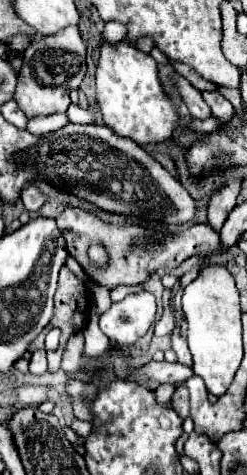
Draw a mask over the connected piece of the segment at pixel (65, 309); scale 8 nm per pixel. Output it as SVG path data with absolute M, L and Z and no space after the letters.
M69 267L61 269L59 275L59 287L55 291L55 311L53 317L49 321L49 325L39 333L39 337L35 341L31 341L29 351L37 351L43 349L43 341L49 329L61 329L61 339L59 339L59 347L55 351L47 351L47 361L49 361L49 371L57 371L61 365L61 353L65 349L67 339L81 331L87 323L87 315L85 315L85 287L81 285L81 281L71 273Z

